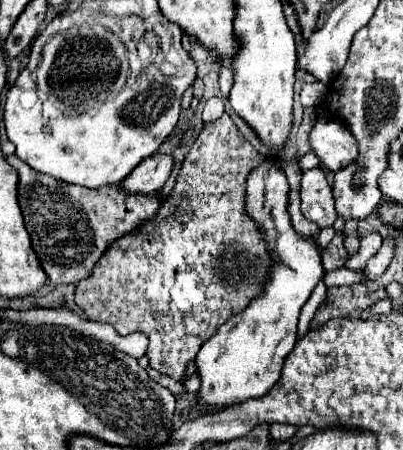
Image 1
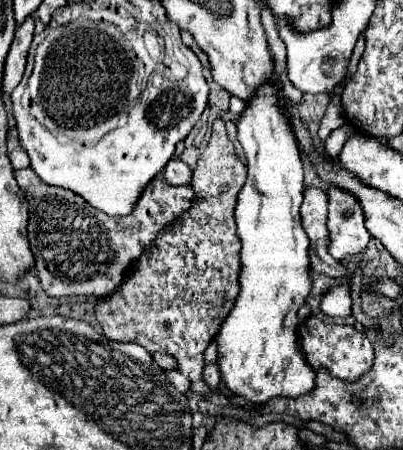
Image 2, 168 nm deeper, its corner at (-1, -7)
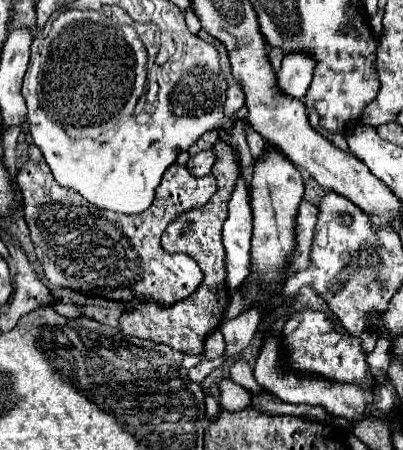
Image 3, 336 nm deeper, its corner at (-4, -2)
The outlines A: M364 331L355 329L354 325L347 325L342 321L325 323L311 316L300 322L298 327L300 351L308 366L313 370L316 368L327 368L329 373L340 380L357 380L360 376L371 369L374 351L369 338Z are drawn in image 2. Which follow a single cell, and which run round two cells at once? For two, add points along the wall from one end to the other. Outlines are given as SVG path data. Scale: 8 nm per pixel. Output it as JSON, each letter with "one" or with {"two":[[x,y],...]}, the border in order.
{"A":"one"}

